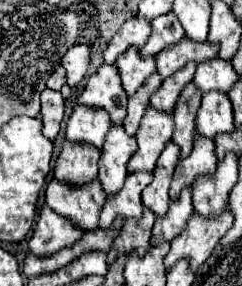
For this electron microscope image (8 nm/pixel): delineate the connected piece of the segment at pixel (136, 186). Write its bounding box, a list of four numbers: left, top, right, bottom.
[100,171,154,229]

